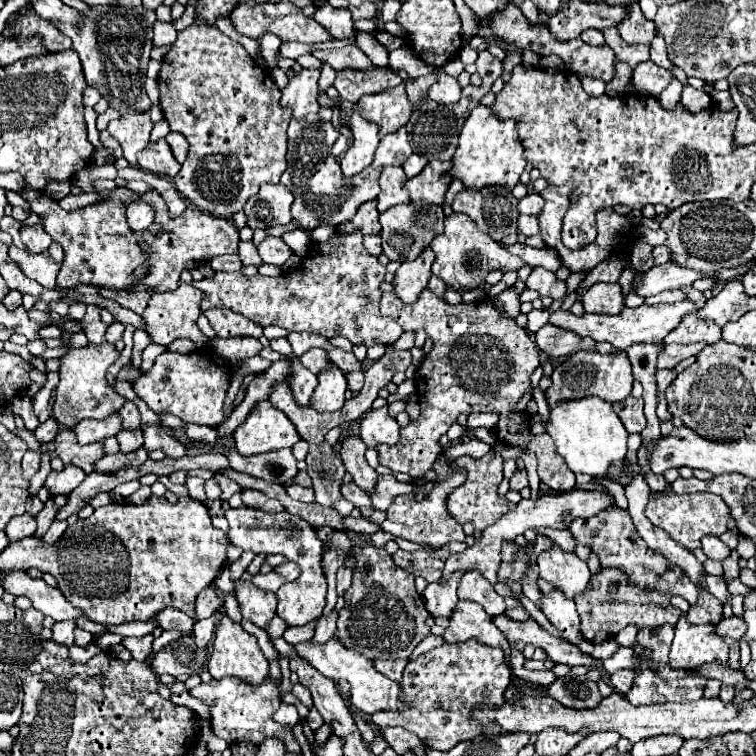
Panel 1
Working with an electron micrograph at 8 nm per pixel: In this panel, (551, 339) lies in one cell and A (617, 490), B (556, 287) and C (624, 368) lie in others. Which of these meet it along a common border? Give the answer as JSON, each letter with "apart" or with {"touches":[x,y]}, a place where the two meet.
{"A":"apart","B":"apart","C":{"touches":[581,350]}}

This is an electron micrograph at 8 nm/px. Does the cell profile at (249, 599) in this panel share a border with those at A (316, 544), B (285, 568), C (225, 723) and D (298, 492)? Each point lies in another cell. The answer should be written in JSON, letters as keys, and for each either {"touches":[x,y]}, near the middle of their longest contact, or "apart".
{"A":{"touches":[277,603]},"B":"apart","C":"apart","D":"apart"}

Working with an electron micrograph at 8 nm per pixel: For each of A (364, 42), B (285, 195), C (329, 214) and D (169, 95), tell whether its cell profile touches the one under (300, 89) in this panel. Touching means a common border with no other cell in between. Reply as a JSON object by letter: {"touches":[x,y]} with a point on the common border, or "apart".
{"A":"apart","B":"apart","C":{"touches":[304,117]},"D":{"touches":[281,106]}}

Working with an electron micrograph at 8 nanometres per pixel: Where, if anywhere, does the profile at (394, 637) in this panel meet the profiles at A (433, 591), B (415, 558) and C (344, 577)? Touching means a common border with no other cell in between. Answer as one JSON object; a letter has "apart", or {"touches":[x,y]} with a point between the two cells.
{"A":{"touches":[426,605]},"B":{"touches":[400,567]},"C":{"touches":[350,585]}}

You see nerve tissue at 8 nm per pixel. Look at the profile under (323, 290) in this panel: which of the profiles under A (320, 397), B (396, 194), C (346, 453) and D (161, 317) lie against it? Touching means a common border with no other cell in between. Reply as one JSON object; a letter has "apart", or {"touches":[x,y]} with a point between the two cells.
{"A":"apart","B":"apart","C":"apart","D":{"touches":[204,295]}}

